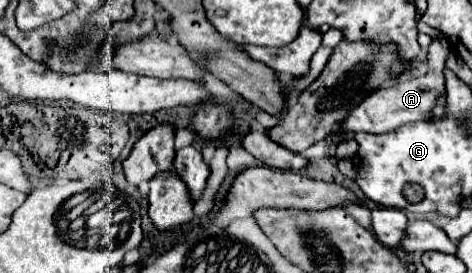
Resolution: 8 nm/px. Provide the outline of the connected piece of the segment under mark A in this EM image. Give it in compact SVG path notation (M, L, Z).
M432 39L427 52L429 69L424 77L400 79L396 85L374 91L356 109L350 111L348 119L344 123L340 123L340 129L346 131L346 133L358 133L358 131L388 133L388 131L398 129L404 123L424 121L432 113L432 109L436 105L436 99L446 93L446 87L444 87L444 61L448 57L448 49L438 39Z

